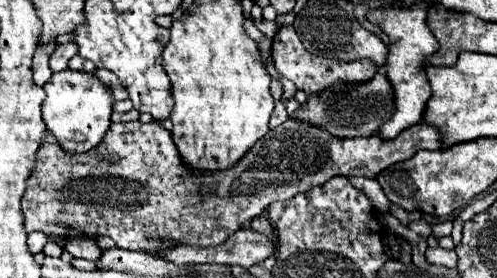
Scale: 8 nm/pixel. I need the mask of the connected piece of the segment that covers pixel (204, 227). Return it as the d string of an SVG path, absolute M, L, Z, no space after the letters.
M288 119L280 127L268 131L248 153L246 157L230 171L216 171L216 173L194 173L186 169L180 161L176 145L170 133L160 127L158 123L112 123L110 131L106 133L104 141L88 153L72 155L64 151L58 139L48 133L42 147L38 149L38 163L34 171L34 179L30 179L24 199L22 211L26 217L26 231L42 231L50 239L74 239L74 237L98 237L108 235L114 239L116 247L126 251L160 251L162 247L174 245L196 245L196 247L210 247L224 243L234 231L248 225L254 217L268 209L272 201L286 201L298 193L306 193L316 185L326 183L336 175L352 177L364 175L368 179L376 179L376 175L394 163L406 161L414 157L416 151L428 149L436 151L442 147L442 133L438 127L428 123L418 123L394 141L382 141L378 135L362 137L362 139L338 139L328 131L314 127L310 123L302 123L298 119Z

